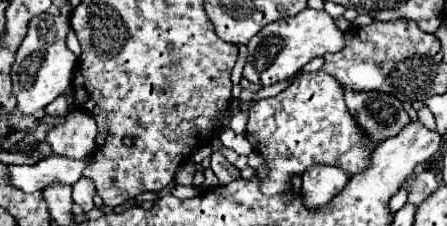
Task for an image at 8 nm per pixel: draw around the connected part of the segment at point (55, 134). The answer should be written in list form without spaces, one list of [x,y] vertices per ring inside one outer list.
[[[78,111],[51,129],[45,137],[45,143],[51,147],[53,155],[83,159],[95,147],[95,131],[97,125],[93,118],[85,111]]]

